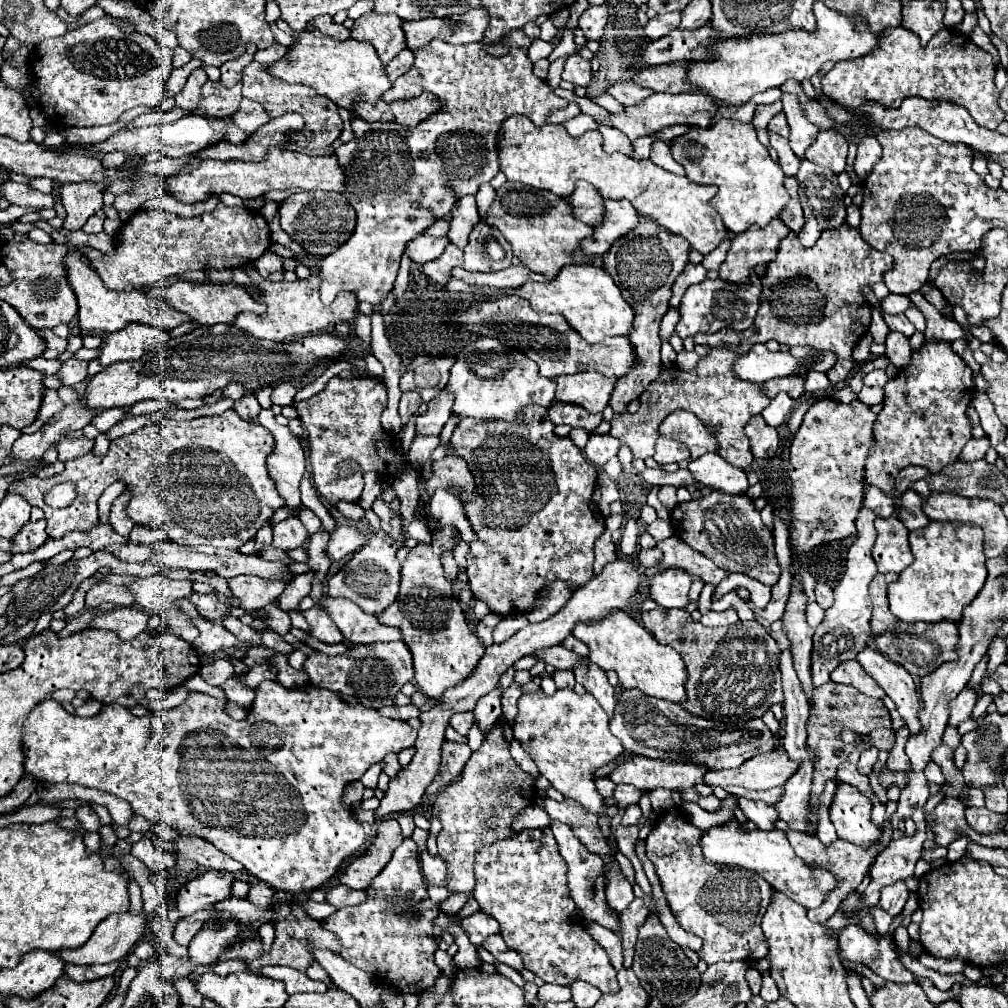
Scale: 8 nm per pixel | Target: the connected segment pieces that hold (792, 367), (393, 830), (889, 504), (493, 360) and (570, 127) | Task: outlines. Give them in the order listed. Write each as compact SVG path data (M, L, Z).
M752 345L752 349L744 355L738 355L732 371L746 381L752 383L764 383L772 377L784 377L784 375L794 375L798 367L808 367L814 359L812 357L804 357L804 359L796 359L790 353L782 353L782 351L768 351L764 345Z
M386 819L378 825L376 839L372 845L358 857L350 861L350 865L340 875L340 883L352 889L366 889L370 881L386 867L392 857L392 851L402 843L402 831L396 819Z
M868 487L866 495L864 495L864 503L866 509L874 511L878 517L890 517L895 512L895 503L886 495L880 493L878 487Z
M478 337L458 353L456 363L450 369L446 389L456 395L452 411L460 417L474 417L480 421L514 421L528 405L548 407L554 399L556 383L542 377L538 373L538 365L534 365L534 361L530 361L522 351L506 349L494 337Z
M580 113L563 123L565 129L571 137L578 138L588 130L598 130L599 124L594 119L584 113Z

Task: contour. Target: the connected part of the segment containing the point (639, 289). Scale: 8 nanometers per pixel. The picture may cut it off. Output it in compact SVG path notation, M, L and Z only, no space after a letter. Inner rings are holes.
M638 227L630 233L626 233L620 241L616 241L610 251L604 255L604 269L614 277L616 285L622 289L624 299L634 307L634 331L628 335L630 343L636 349L638 355L638 365L620 377L616 381L616 387L610 397L610 407L614 409L616 415L626 413L628 403L638 399L640 393L658 377L660 369L660 321L664 313L668 311L668 301L672 295L672 283L682 273L686 261L688 261L688 251L690 243L684 241L656 241L650 237L662 237L666 229L660 229L658 233L654 231L640 231Z

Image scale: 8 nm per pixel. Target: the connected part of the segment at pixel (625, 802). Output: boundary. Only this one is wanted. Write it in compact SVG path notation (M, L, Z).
M618 785L614 789L614 799L616 799L618 809L626 809L628 805L638 803L640 797L642 797L642 791L634 789L634 785Z

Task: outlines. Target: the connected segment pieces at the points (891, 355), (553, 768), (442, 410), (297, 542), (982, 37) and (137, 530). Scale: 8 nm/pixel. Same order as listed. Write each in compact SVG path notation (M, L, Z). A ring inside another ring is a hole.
M888 333L886 337L886 357L898 367L906 367L910 365L910 355L912 355L912 347L908 343L906 337L902 337L902 333Z
M558 689L552 697L544 691L526 693L518 701L518 715L514 719L514 737L534 757L540 773L566 799L578 801L586 811L600 817L618 815L616 807L608 807L594 787L594 769L608 765L624 753L622 743L608 729L608 715L600 703L590 695L576 695L572 689Z
M446 389L438 391L438 397L428 403L428 411L416 419L416 433L438 435L450 417L450 395Z
M290 515L288 519L274 523L272 531L274 531L272 545L278 547L278 549L284 549L284 551L300 547L304 543L304 539L308 537L304 525L300 523L300 519L296 515Z
M979 26L974 29L970 39L980 48L987 51L993 57L995 63L1000 61L997 48L991 43L989 36Z
M134 525L134 529L128 535L130 543L146 543L146 545L154 545L154 543L164 541L164 539L168 539L164 531L152 529L152 527L140 527L140 525Z

